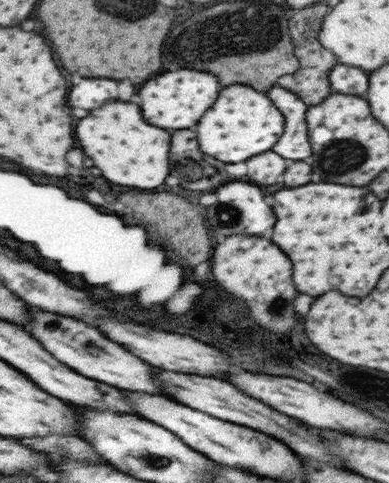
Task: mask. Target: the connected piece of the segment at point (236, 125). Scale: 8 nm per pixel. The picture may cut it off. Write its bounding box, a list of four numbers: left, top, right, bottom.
[196,85,282,163]

